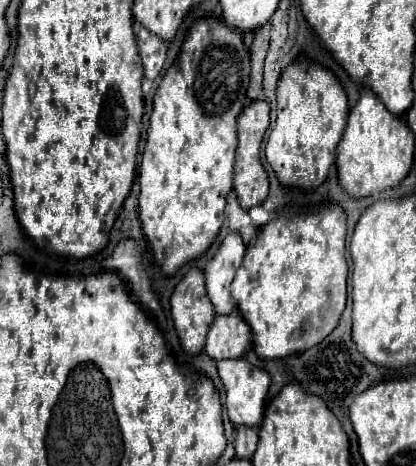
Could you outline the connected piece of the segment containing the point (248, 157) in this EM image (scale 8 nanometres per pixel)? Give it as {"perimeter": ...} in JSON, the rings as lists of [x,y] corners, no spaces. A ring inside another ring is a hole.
{"perimeter":[[[266,101],[250,103],[238,117],[238,147],[236,147],[236,165],[234,165],[234,191],[242,209],[260,205],[268,195],[268,175],[260,161],[260,145],[264,133],[270,125],[270,105]]]}

